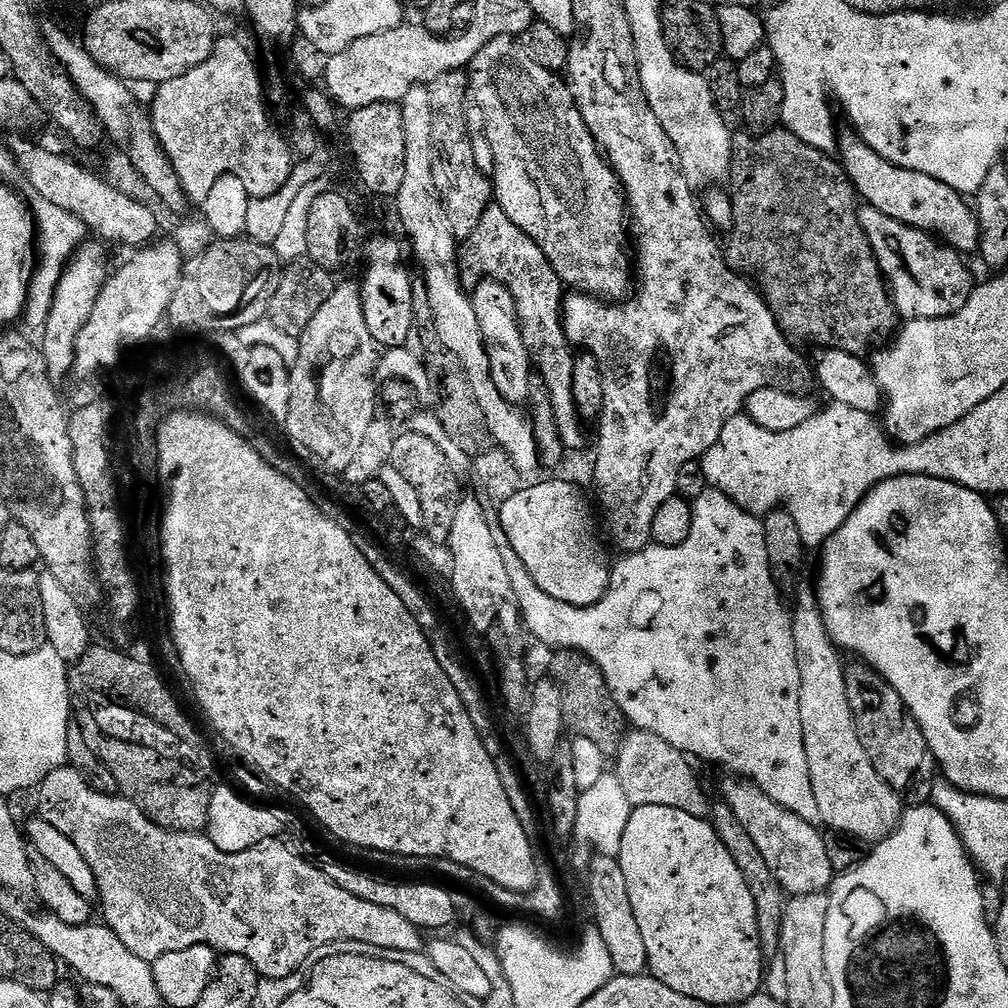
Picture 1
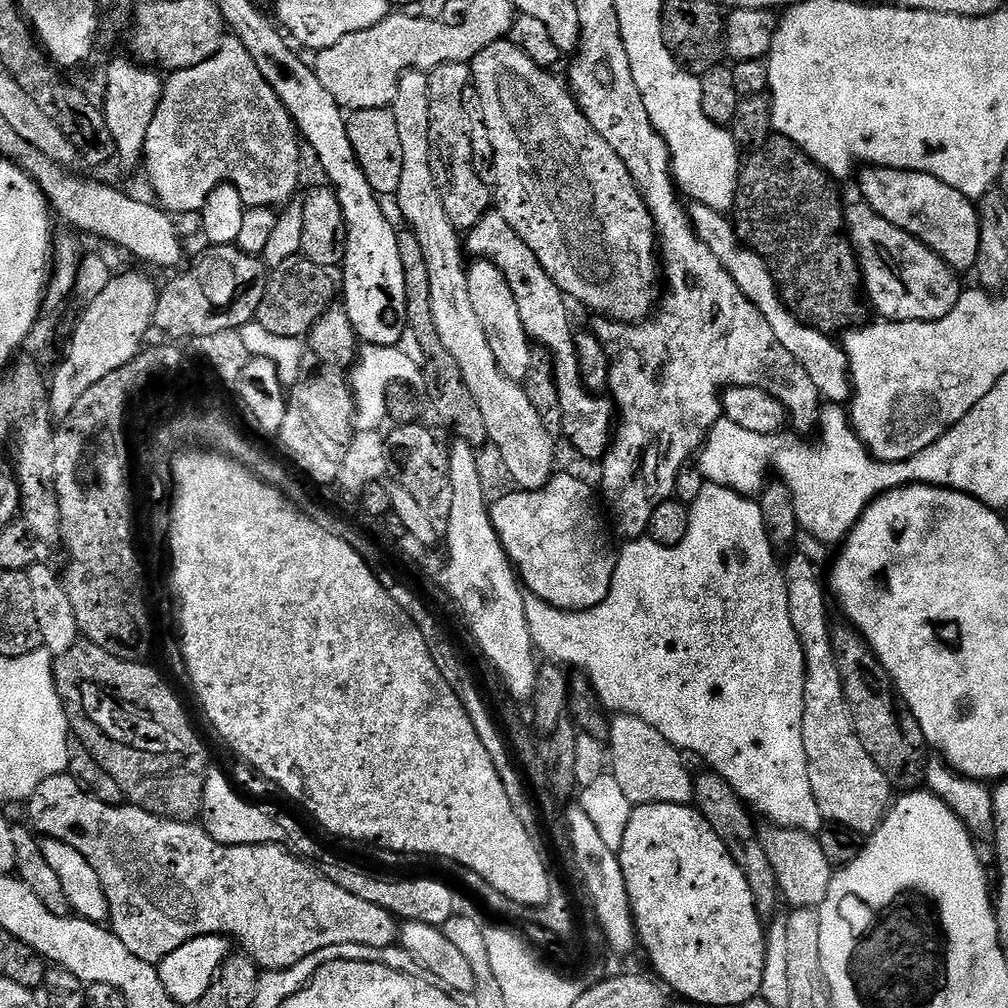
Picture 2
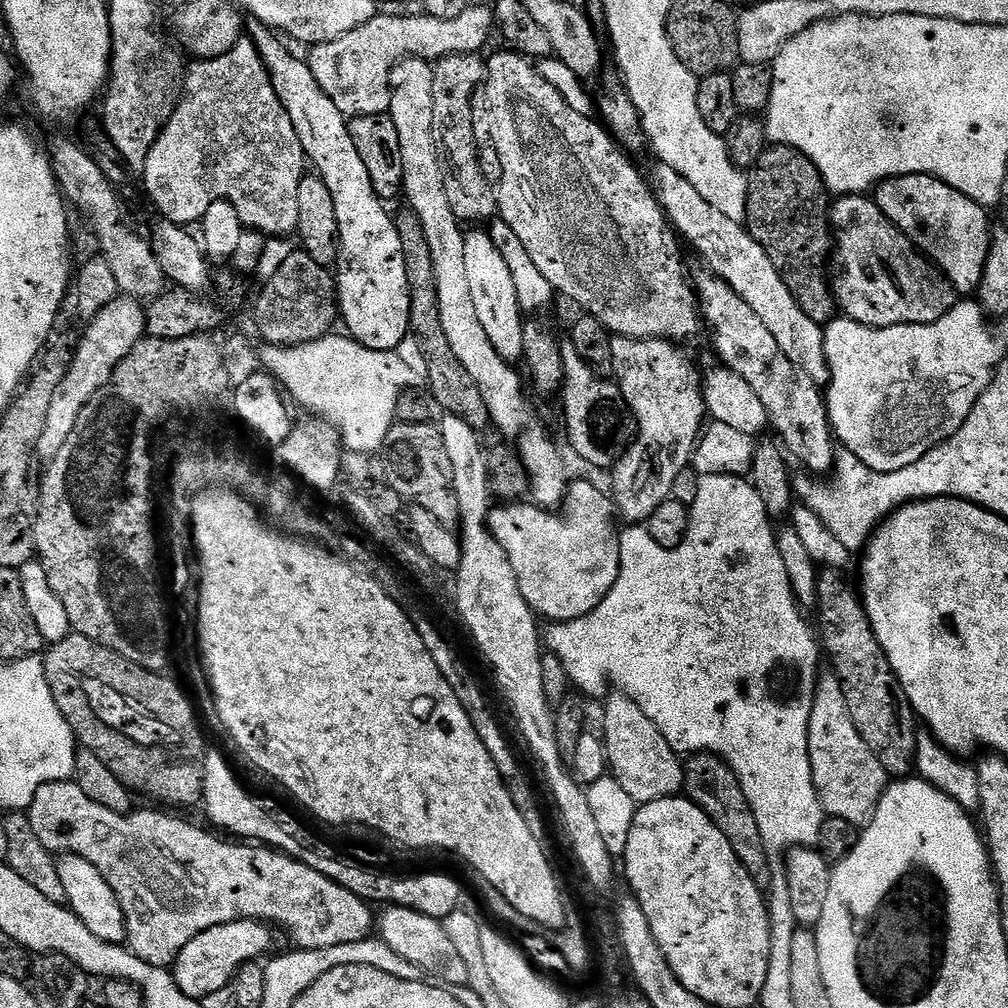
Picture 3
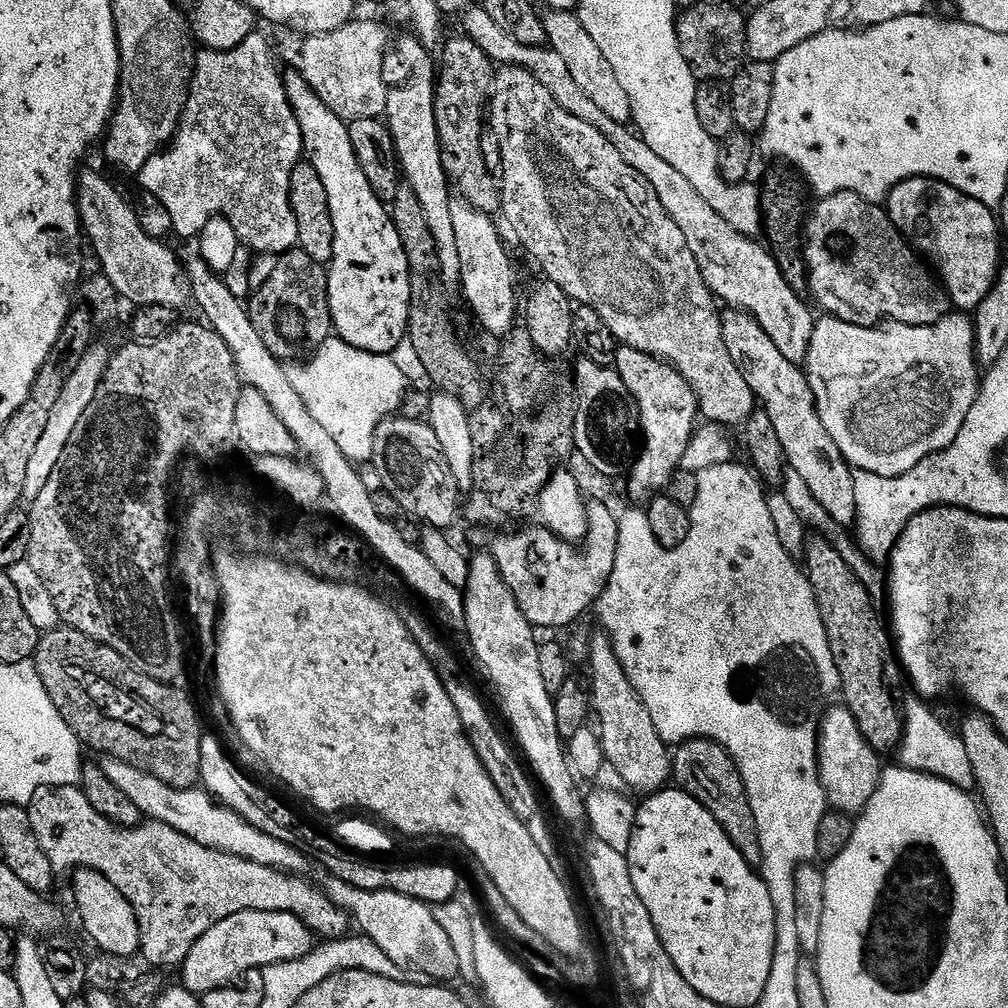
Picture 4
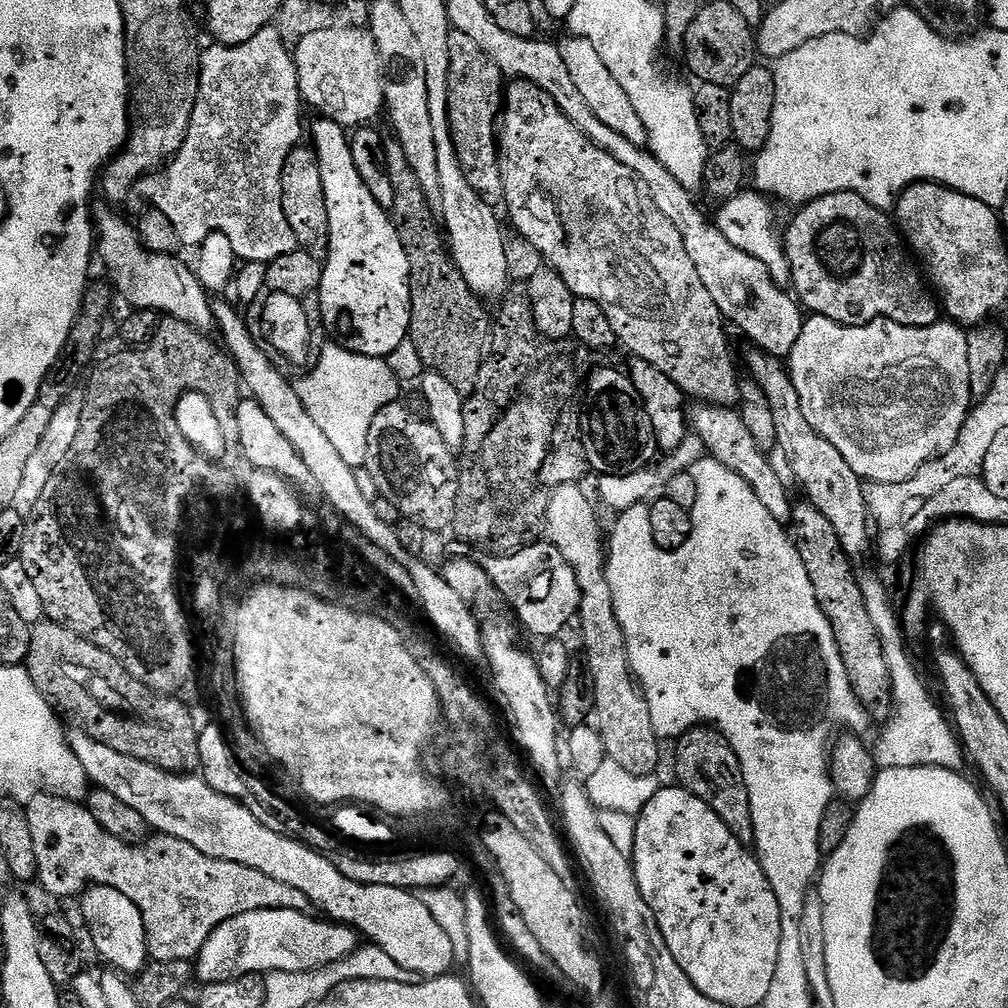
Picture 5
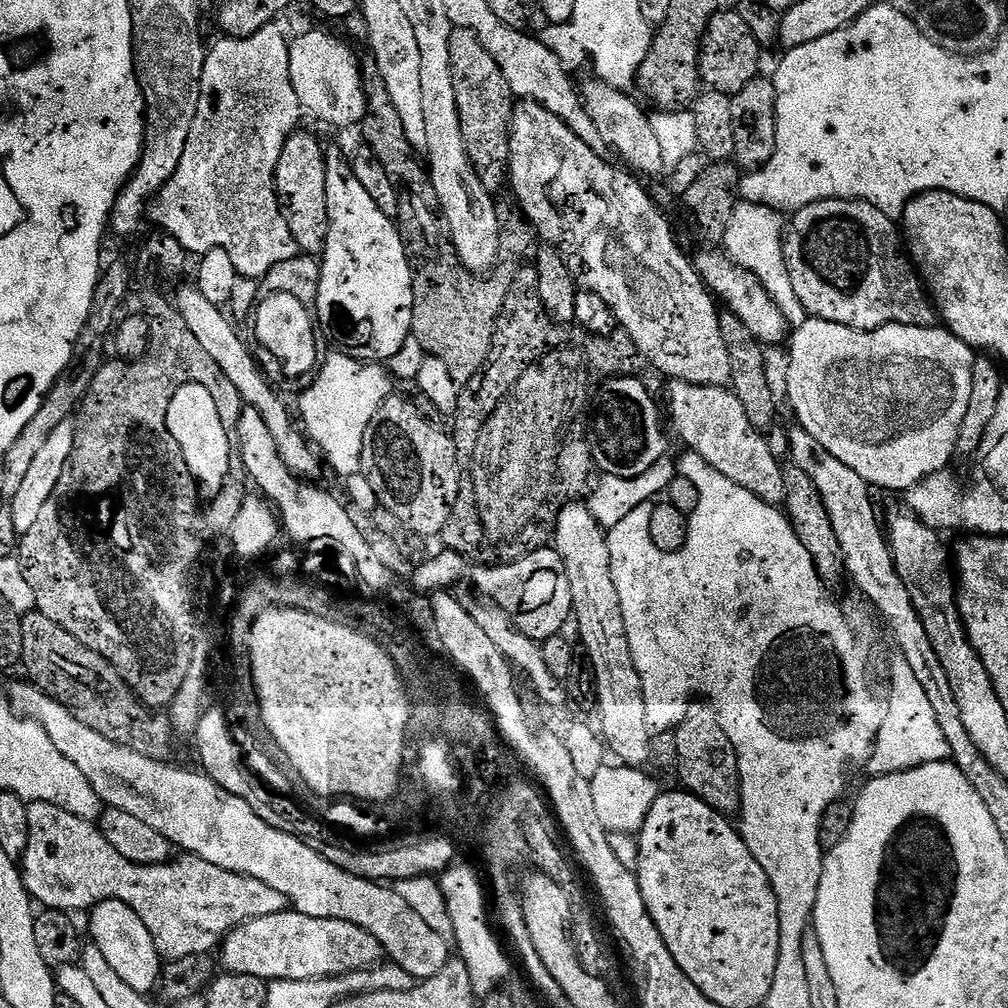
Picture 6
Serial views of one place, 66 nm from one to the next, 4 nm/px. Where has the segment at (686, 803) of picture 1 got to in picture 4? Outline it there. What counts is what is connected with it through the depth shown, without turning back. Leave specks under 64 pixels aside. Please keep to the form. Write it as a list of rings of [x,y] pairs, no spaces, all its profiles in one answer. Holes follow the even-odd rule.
[[[599,635],[593,638],[592,645],[588,648],[588,664],[592,667],[591,711],[595,718],[597,716],[600,719],[598,735],[604,747],[605,761],[610,766],[614,766],[614,770],[618,770],[618,774],[622,774],[625,789],[633,788],[636,792],[644,792],[643,794],[661,791],[673,779],[669,745],[665,744],[664,738],[658,734],[658,730],[654,730],[654,718],[650,718],[650,710],[646,710],[646,706],[640,701],[640,696],[634,690],[630,678],[626,678],[626,672],[622,670],[620,659],[611,640],[607,635]]]

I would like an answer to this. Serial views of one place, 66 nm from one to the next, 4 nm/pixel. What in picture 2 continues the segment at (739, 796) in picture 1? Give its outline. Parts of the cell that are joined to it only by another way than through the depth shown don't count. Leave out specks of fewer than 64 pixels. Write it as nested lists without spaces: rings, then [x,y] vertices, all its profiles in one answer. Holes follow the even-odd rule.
[[[774,826],[761,835],[761,840],[770,866],[774,867],[783,901],[793,909],[817,909],[825,901],[834,875],[832,863],[823,853],[819,839],[813,833]]]

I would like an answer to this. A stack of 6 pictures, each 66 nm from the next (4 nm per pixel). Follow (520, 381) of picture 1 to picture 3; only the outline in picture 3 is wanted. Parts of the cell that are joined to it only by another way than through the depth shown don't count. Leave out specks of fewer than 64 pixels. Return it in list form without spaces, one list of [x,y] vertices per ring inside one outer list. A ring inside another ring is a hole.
[[[472,230],[464,237],[466,246],[466,275],[470,282],[470,294],[474,301],[474,310],[478,314],[478,322],[486,329],[486,334],[493,344],[494,350],[503,360],[516,362],[524,355],[522,346],[522,330],[525,317],[518,302],[518,289],[514,287],[514,277],[506,267],[506,260],[494,246],[491,235],[484,230]]]

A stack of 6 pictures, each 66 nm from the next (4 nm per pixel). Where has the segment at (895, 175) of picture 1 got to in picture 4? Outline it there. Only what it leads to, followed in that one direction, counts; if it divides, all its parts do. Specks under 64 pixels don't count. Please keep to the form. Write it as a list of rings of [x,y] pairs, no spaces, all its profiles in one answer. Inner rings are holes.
[[[915,176],[894,186],[886,201],[886,211],[896,229],[903,234],[905,240],[916,249],[917,253],[929,265],[936,264],[935,275],[944,291],[948,293],[951,307],[964,314],[975,313],[982,298],[990,294],[996,281],[996,274],[1002,267],[1002,261],[1000,261],[1002,229],[998,223],[997,213],[982,202],[962,194],[962,190],[941,180],[931,180],[928,176]]]

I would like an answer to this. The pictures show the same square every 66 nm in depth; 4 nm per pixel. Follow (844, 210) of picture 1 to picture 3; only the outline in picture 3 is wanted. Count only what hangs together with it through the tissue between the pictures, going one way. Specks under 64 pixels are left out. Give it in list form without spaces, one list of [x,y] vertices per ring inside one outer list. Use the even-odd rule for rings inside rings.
[[[785,144],[765,147],[758,162],[747,173],[748,197],[744,224],[749,234],[766,250],[774,270],[786,282],[786,290],[794,294],[794,302],[810,318],[821,326],[833,319],[838,305],[830,291],[830,280],[826,275],[826,265],[830,260],[830,196],[824,187],[824,180],[818,170],[798,150],[787,148]]]

